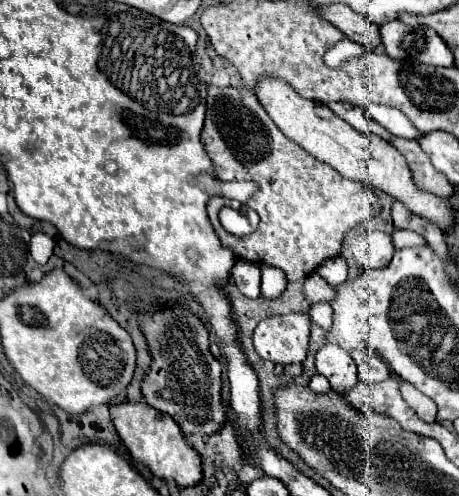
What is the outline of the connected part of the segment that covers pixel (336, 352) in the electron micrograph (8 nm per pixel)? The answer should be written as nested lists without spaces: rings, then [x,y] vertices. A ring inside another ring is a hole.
[[[324,343],[316,351],[316,371],[330,381],[334,391],[348,391],[358,381],[354,359],[334,343]]]

